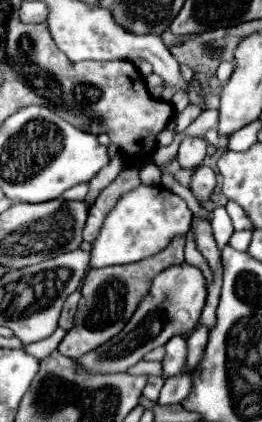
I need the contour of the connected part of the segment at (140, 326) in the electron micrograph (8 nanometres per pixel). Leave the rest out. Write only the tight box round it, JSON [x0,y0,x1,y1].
[78,261,206,373]

